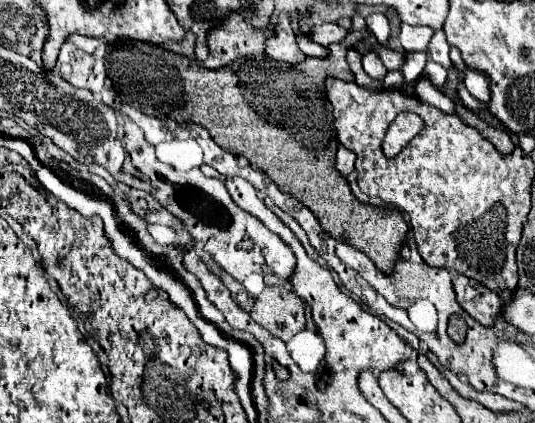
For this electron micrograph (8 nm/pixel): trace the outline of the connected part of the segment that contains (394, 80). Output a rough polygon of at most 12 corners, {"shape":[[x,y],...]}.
{"shape":[[388,70],[383,88],[399,89],[404,82],[402,70]]}

